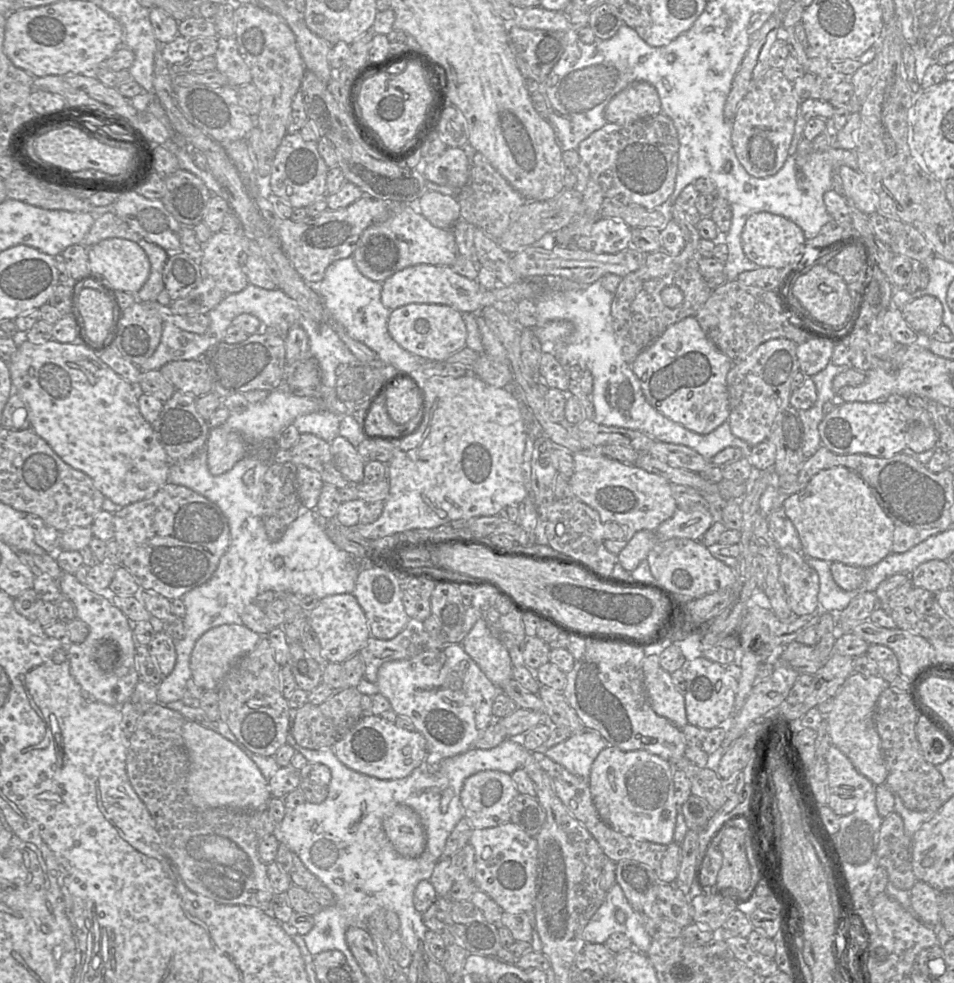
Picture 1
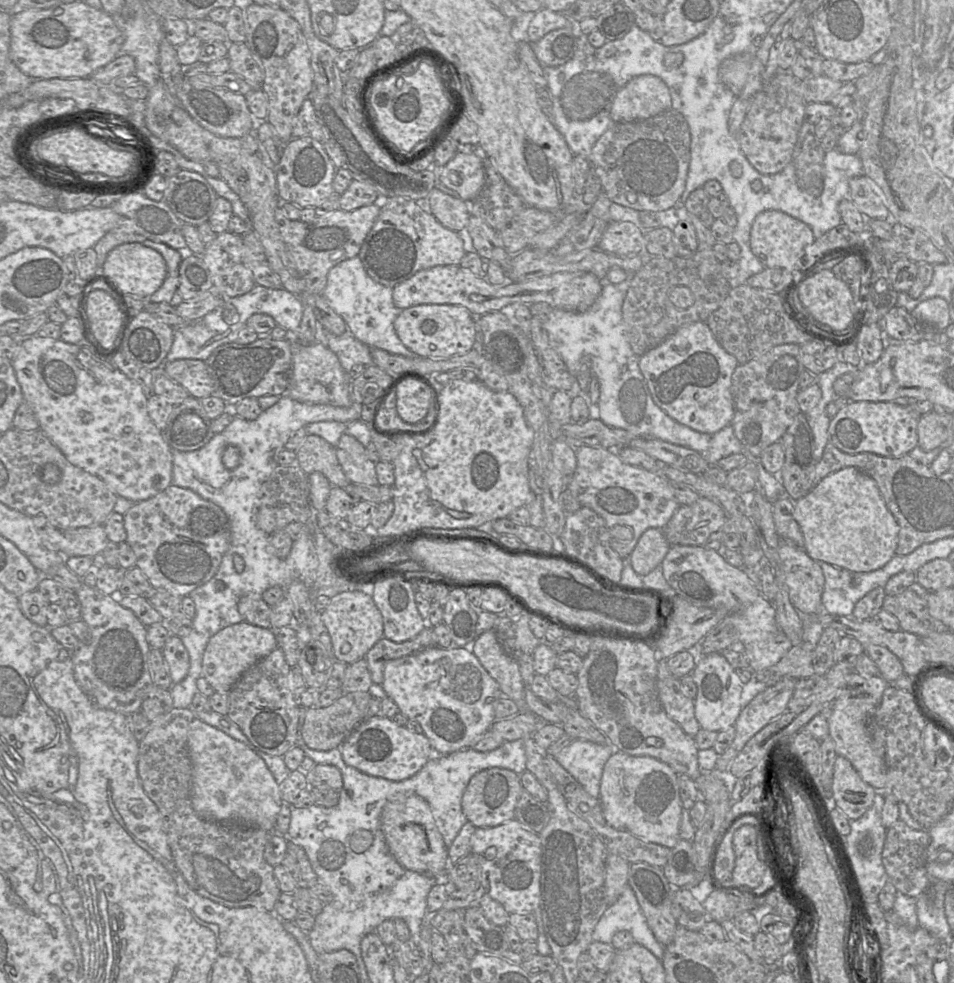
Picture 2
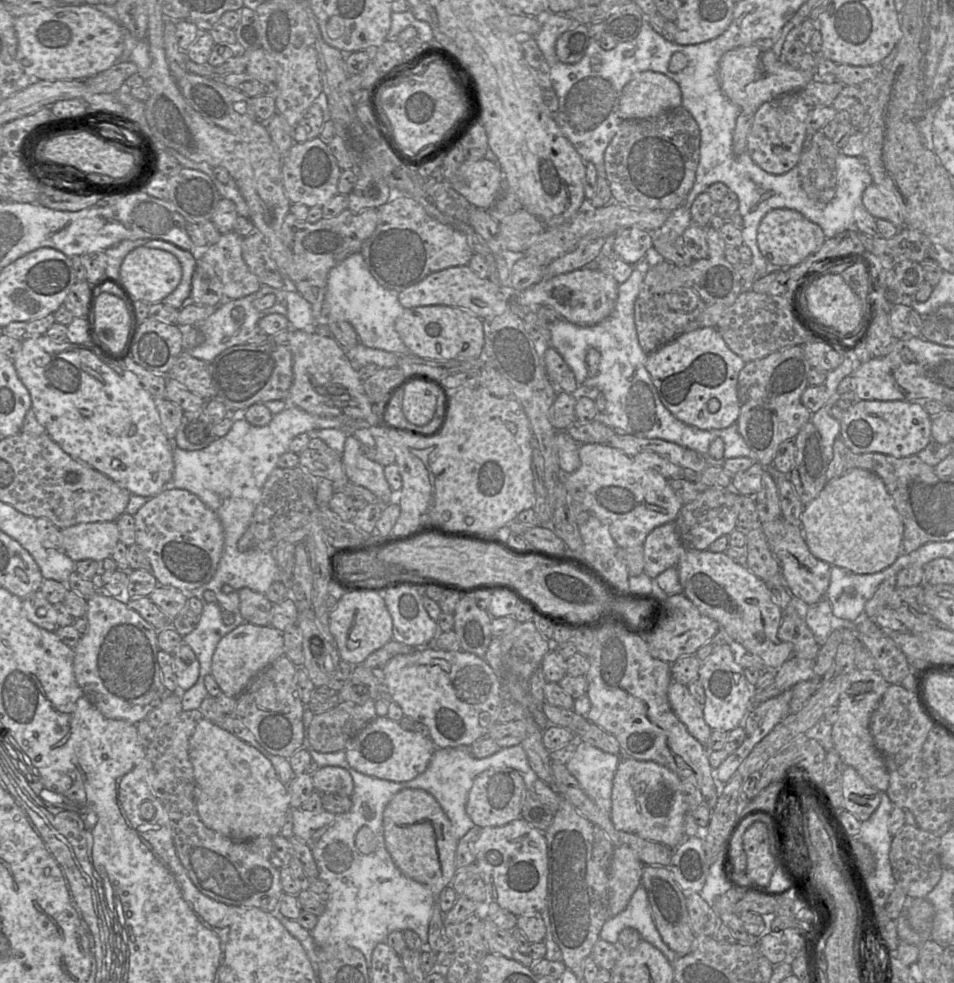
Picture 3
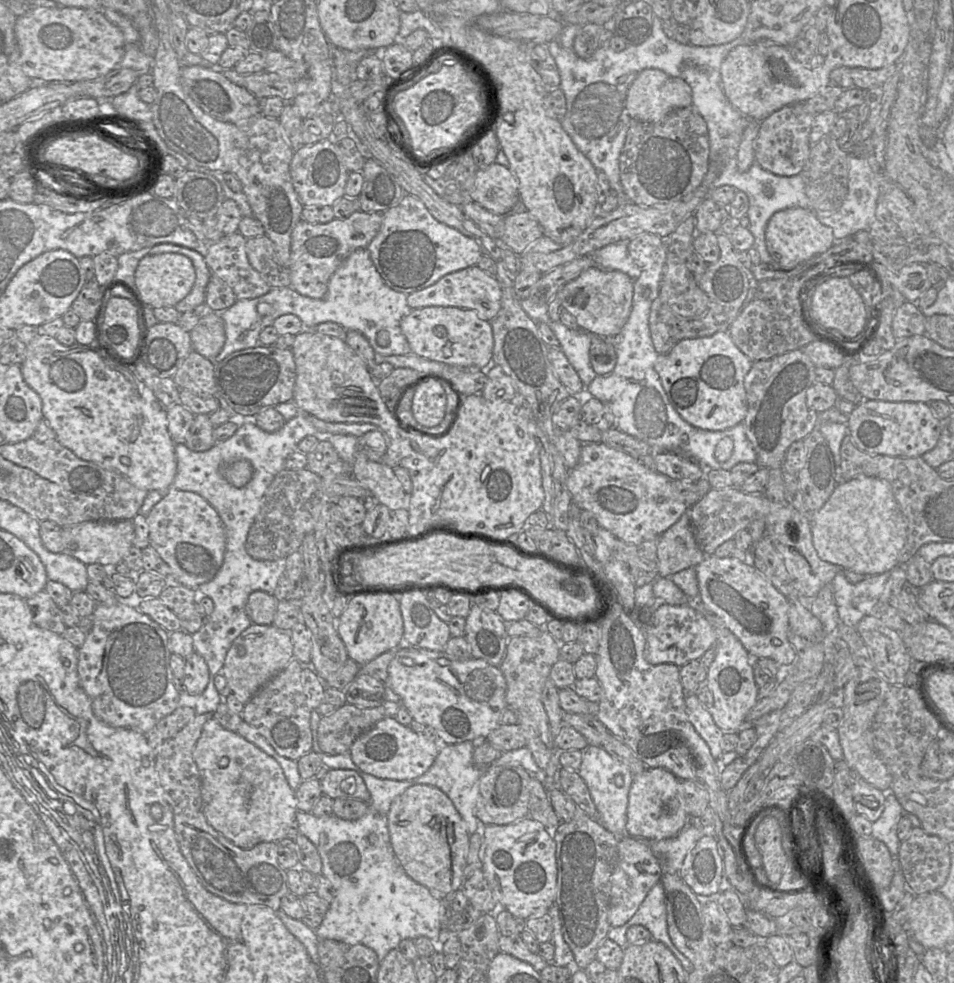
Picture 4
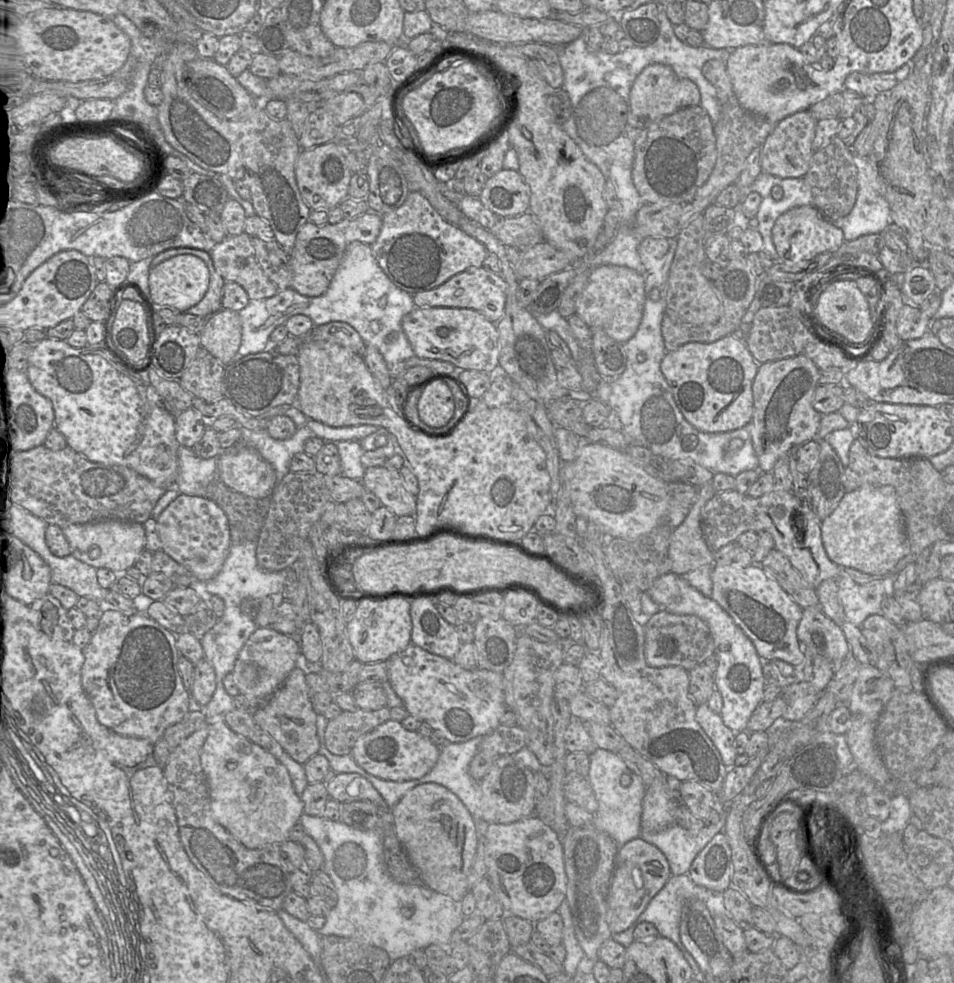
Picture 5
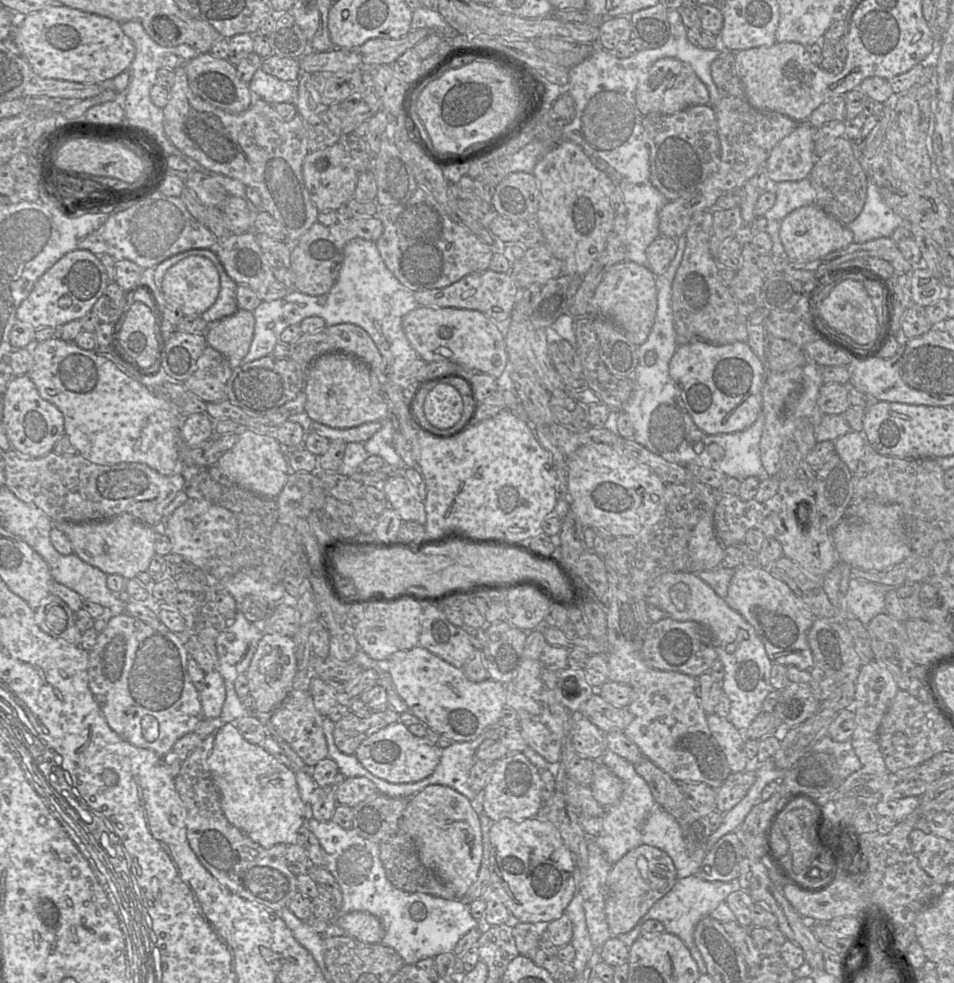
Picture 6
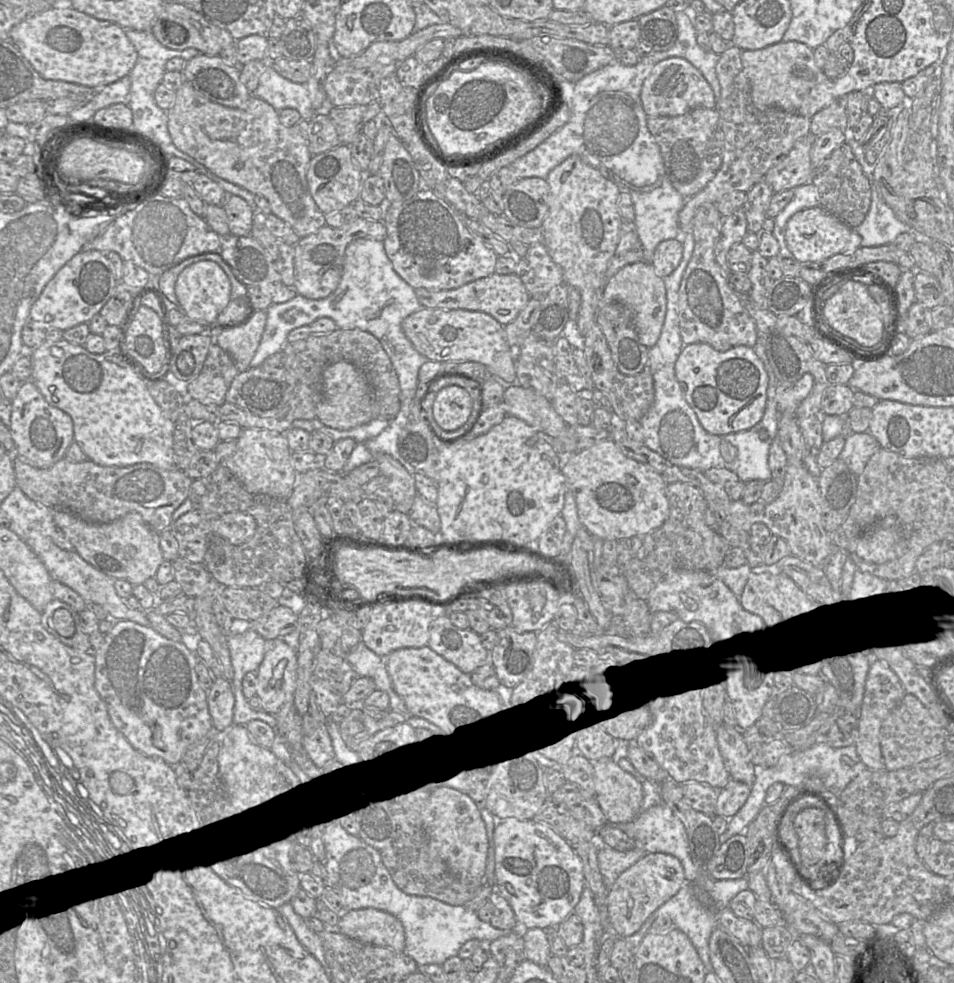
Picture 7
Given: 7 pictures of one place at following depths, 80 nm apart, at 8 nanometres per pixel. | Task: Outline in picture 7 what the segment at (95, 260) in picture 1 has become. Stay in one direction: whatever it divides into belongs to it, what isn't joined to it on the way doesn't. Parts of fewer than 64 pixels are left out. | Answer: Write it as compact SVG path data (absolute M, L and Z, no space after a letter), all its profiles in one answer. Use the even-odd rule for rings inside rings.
M198 261L186 267L177 277L175 295L178 306L192 319L213 325L231 300L231 283L224 270L213 261Z

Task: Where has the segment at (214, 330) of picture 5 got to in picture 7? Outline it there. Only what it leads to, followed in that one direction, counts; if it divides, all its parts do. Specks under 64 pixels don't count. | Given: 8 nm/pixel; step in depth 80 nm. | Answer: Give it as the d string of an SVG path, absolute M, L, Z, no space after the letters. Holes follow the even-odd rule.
M255 310L244 323L224 327L215 337L214 343L233 358L239 372L251 367L266 326L266 319L266 311Z

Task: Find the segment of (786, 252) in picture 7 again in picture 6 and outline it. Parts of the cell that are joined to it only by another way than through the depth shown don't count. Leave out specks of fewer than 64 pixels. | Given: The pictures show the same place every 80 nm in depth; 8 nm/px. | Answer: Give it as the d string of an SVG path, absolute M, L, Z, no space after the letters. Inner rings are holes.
M808 178L799 181L769 182L769 190L776 194L774 206L765 214L768 233L773 242L772 255L786 258L779 230L783 219L792 211L807 205L816 205L815 190Z

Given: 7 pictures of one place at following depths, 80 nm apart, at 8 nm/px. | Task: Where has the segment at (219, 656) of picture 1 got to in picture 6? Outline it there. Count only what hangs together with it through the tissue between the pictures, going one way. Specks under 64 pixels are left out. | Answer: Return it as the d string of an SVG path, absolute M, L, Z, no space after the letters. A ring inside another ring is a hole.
M264 632L251 663L245 672L250 695L255 701L255 713L272 714L292 689L297 673L297 659L293 637Z

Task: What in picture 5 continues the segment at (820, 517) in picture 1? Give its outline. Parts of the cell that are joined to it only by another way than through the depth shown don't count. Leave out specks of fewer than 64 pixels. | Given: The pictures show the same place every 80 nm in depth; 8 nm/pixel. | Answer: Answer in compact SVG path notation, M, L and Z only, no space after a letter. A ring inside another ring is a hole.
M863 486L847 492L836 509L821 521L821 537L825 551L841 568L852 568L870 575L894 574L894 567L910 550L902 511L892 486Z

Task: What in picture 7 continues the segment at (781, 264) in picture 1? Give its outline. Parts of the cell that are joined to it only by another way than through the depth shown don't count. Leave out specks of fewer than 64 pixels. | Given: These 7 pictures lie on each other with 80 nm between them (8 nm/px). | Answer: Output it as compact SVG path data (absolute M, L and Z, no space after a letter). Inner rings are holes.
M813 207L795 213L785 228L787 248L798 262L819 262L836 254L854 251L861 246L862 238L855 229L823 207Z

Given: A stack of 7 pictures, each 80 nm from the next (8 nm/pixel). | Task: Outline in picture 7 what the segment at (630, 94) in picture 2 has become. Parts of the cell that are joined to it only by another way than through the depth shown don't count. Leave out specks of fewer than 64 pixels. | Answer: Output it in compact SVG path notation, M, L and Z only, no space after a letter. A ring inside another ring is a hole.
M670 57L658 62L641 88L641 103L647 116L680 116L695 108L715 109L716 97L702 73L681 57Z

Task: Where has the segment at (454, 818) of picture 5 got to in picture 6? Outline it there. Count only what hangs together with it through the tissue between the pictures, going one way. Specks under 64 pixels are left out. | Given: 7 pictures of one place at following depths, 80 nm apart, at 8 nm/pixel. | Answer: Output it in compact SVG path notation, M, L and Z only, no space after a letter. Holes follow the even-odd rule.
M429 785L413 795L399 825L413 840L420 862L452 888L459 900L476 881L483 857L481 824L471 802L445 785Z

